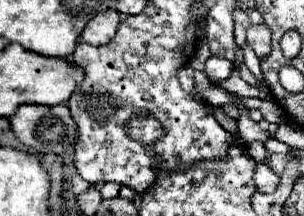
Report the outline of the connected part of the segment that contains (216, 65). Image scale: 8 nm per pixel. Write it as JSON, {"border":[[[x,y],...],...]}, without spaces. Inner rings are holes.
{"border":[[[210,56],[208,62],[206,62],[206,72],[210,78],[216,78],[216,80],[226,80],[230,74],[232,74],[232,62],[224,60],[224,58],[218,58],[218,56]]]}

